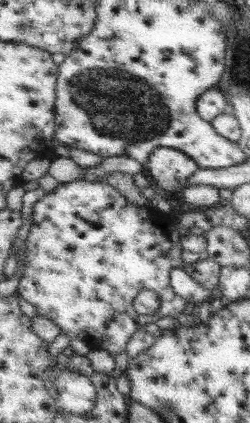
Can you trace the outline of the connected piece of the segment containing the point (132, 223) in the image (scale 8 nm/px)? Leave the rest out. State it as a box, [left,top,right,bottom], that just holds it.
[17,179,223,357]

